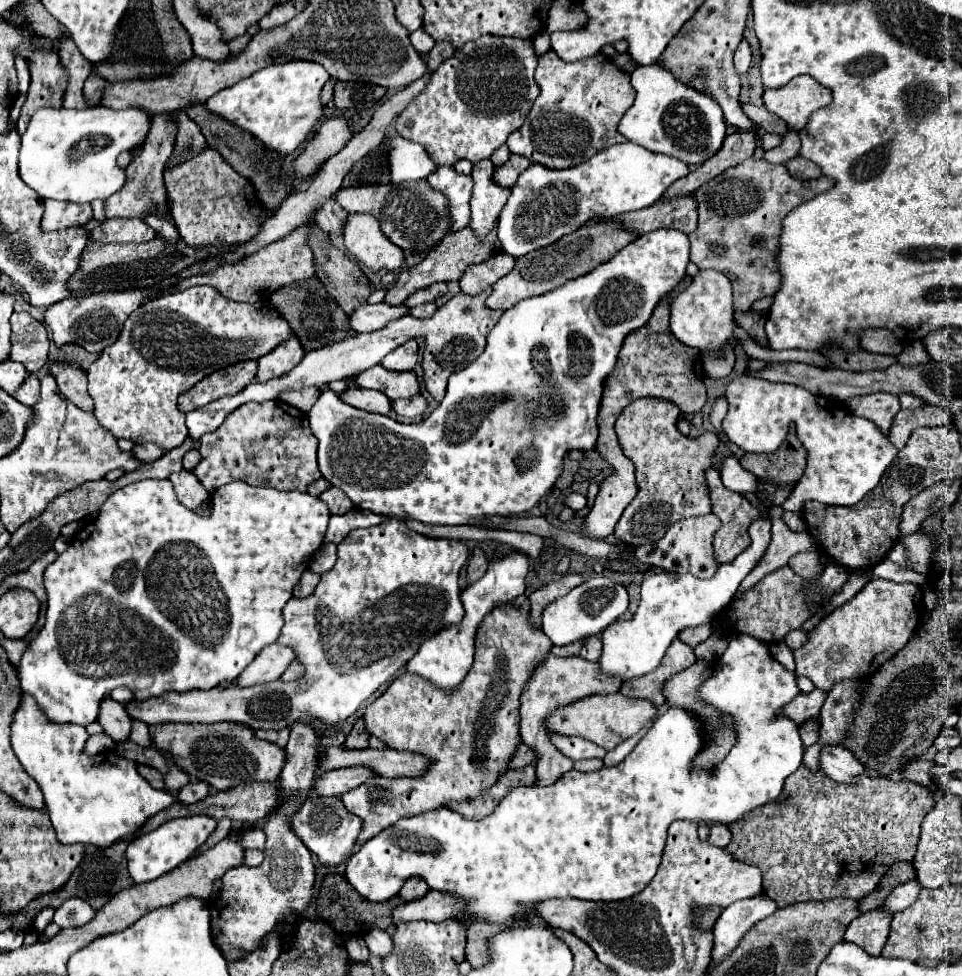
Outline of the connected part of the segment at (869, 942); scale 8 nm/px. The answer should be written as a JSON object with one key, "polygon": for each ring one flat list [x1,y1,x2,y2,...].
{"polygon":[[881,908,871,910,855,918,845,932,845,940,861,946,869,956,881,956,881,950,887,942,891,914,883,912]]}

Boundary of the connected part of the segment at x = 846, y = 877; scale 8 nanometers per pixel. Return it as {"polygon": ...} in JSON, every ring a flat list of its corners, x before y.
{"polygon":[[799,766,799,770,795,774,791,774,783,786,783,794,779,794,779,798,775,802,767,802,767,806,759,806,755,810,751,810,749,814,745,814,739,822,731,824,729,830,733,834,729,846,727,846,727,852,731,852,737,860,745,862,745,864,751,864,751,866,757,866,761,872,763,872,763,892,765,896,769,896,771,900,777,902,779,908,785,908,785,906,791,906,795,902,807,902,807,900,831,900,831,898,853,898,853,900,861,900,863,896,867,896,877,884,879,880,883,878,883,874,897,862,901,860,913,860,915,856,915,850,917,850,917,842,919,842,919,828,921,828,921,822,923,818,927,816,927,812,935,806,935,800,931,796,929,790,923,790,921,786,915,786,911,782,905,782,905,780,891,780,891,778,869,778,869,776,863,776,863,778,857,778,855,784,851,786,843,786,831,778,827,778,823,772,809,772,805,766]]}

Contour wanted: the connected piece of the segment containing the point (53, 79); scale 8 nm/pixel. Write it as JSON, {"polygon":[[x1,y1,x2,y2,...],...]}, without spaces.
{"polygon":[[31,30,27,36,23,36,19,46,15,48,15,56,23,56,29,62,29,72,31,72,31,86,27,92,27,100,17,120,17,132,23,134,35,110,43,106,61,108,69,76,61,66,59,54,55,50,37,50,33,46]]}

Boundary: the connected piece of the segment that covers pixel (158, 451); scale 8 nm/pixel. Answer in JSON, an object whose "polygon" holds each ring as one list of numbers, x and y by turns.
{"polygon":[[145,442,145,444,133,446,133,450,131,450,131,454,135,456,135,460,141,460,141,462,145,462,145,464,159,460,165,452,167,452,167,450,159,448,159,446,153,444,153,442]]}

